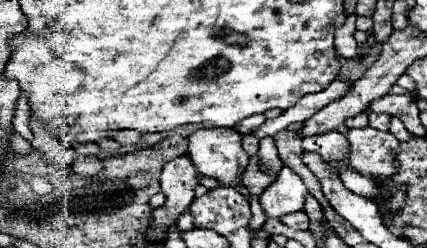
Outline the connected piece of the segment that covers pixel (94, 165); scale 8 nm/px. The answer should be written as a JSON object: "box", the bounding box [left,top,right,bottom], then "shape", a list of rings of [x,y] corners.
{"box":[74,157,102,177],"shape":[[[78,157],[78,161],[74,163],[74,171],[82,173],[84,177],[92,177],[102,171],[102,163],[98,157]]]}

